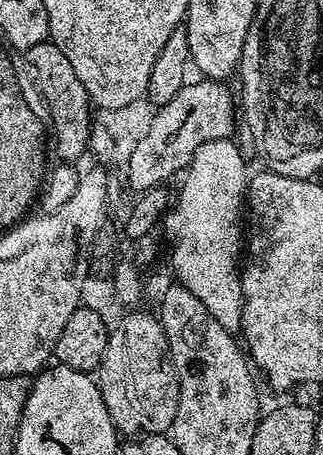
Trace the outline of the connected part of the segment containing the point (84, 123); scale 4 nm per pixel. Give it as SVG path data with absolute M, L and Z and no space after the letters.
M49 39L26 49L22 57L22 64L35 77L36 85L45 101L45 107L48 108L49 133L53 138L54 156L56 153L59 156L58 160L63 163L78 162L78 157L83 152L85 154L88 152L93 128L93 122L91 122L93 102L91 96L85 91L85 83L77 79L77 71L73 71L69 59L65 59L65 51L61 51L61 47L57 47Z

